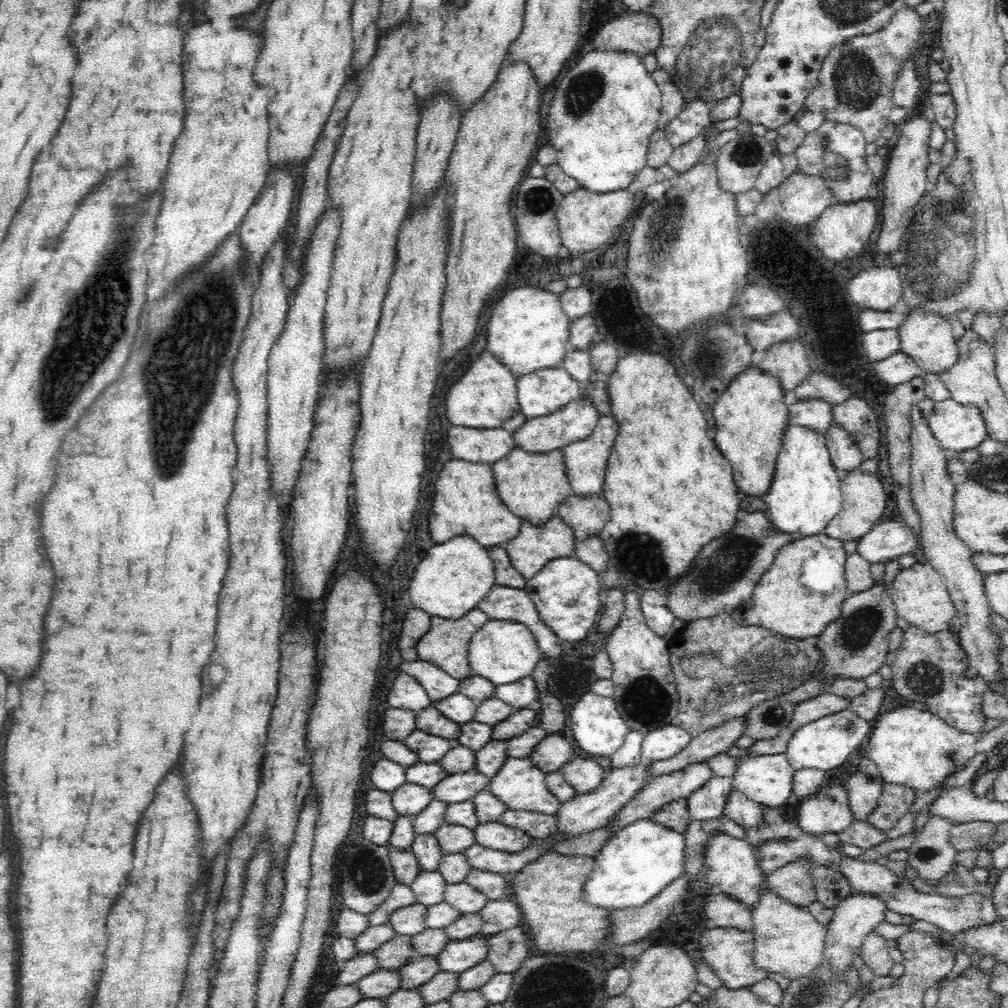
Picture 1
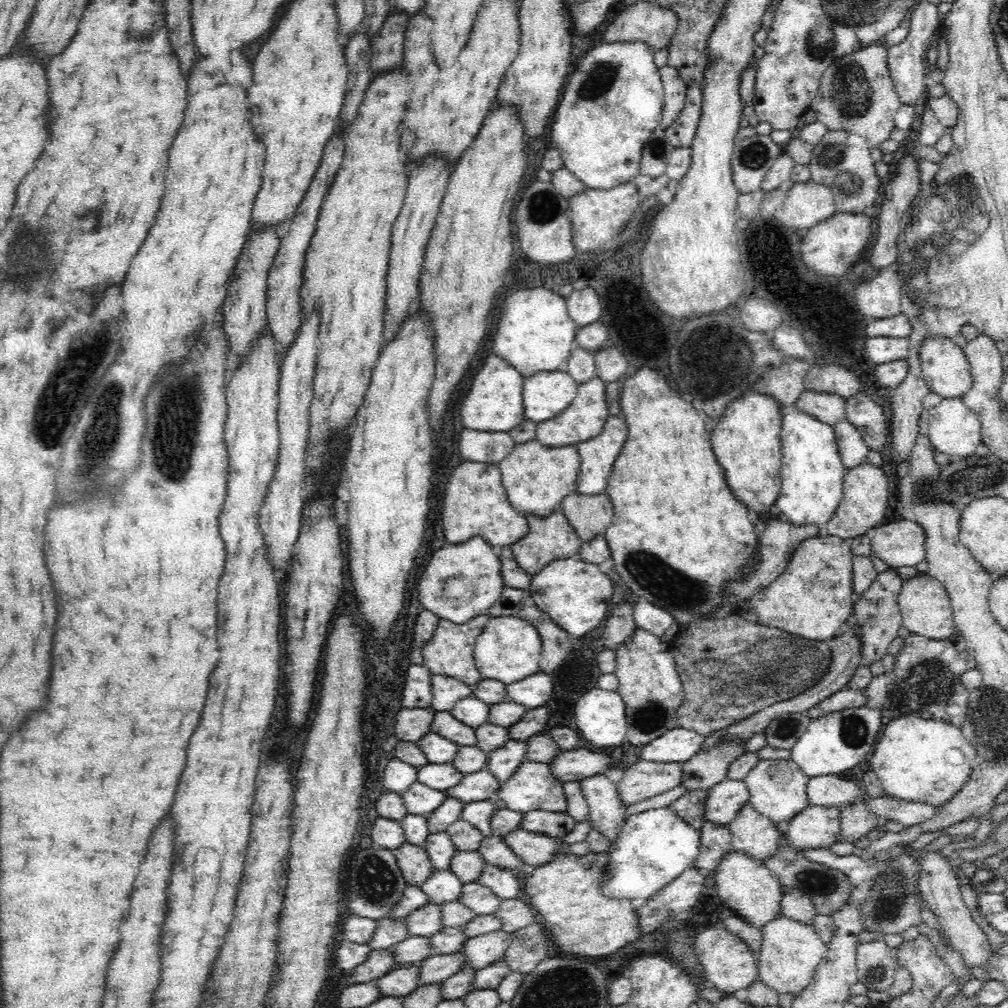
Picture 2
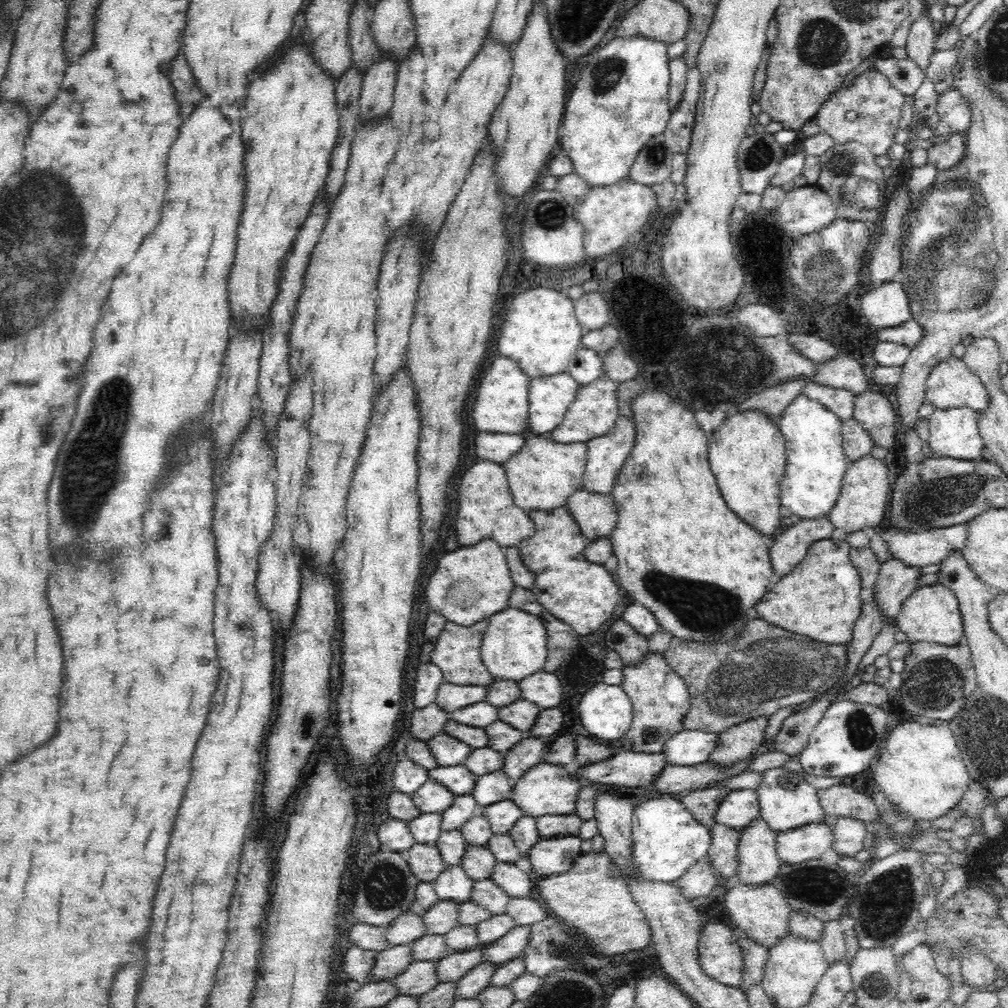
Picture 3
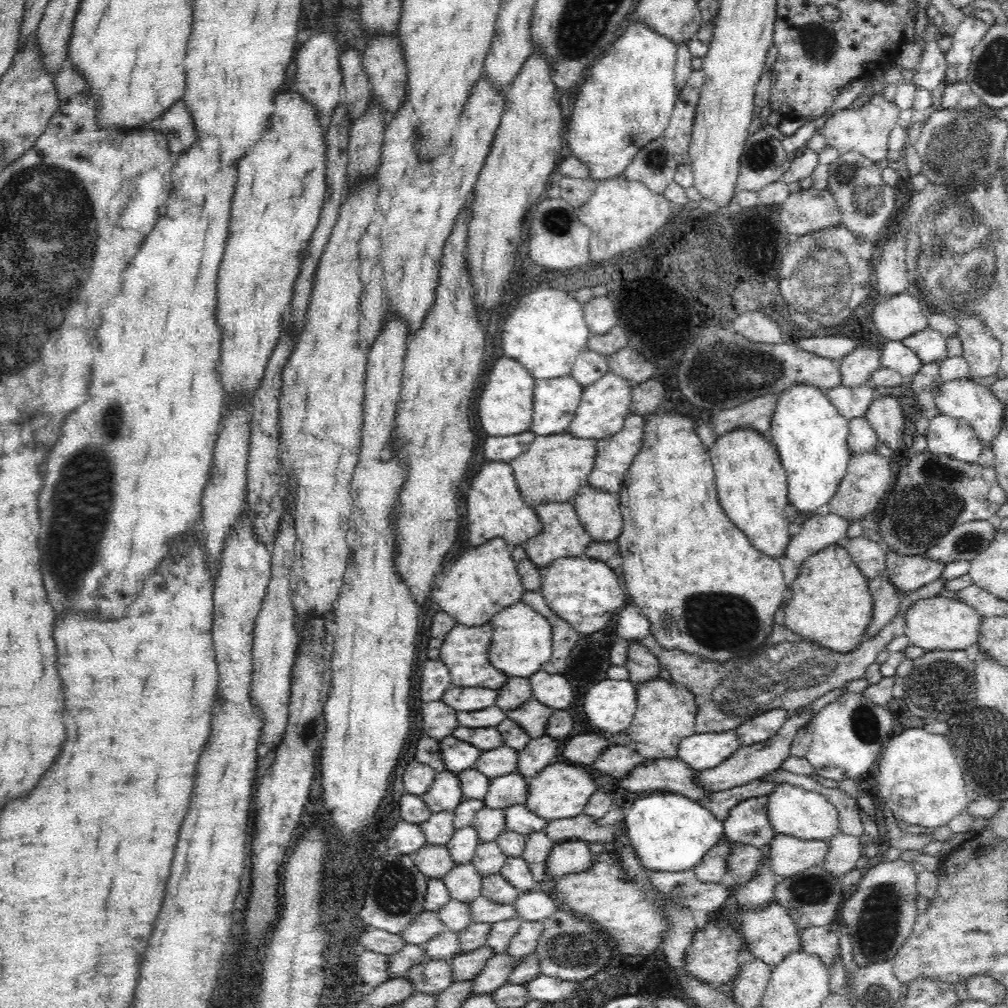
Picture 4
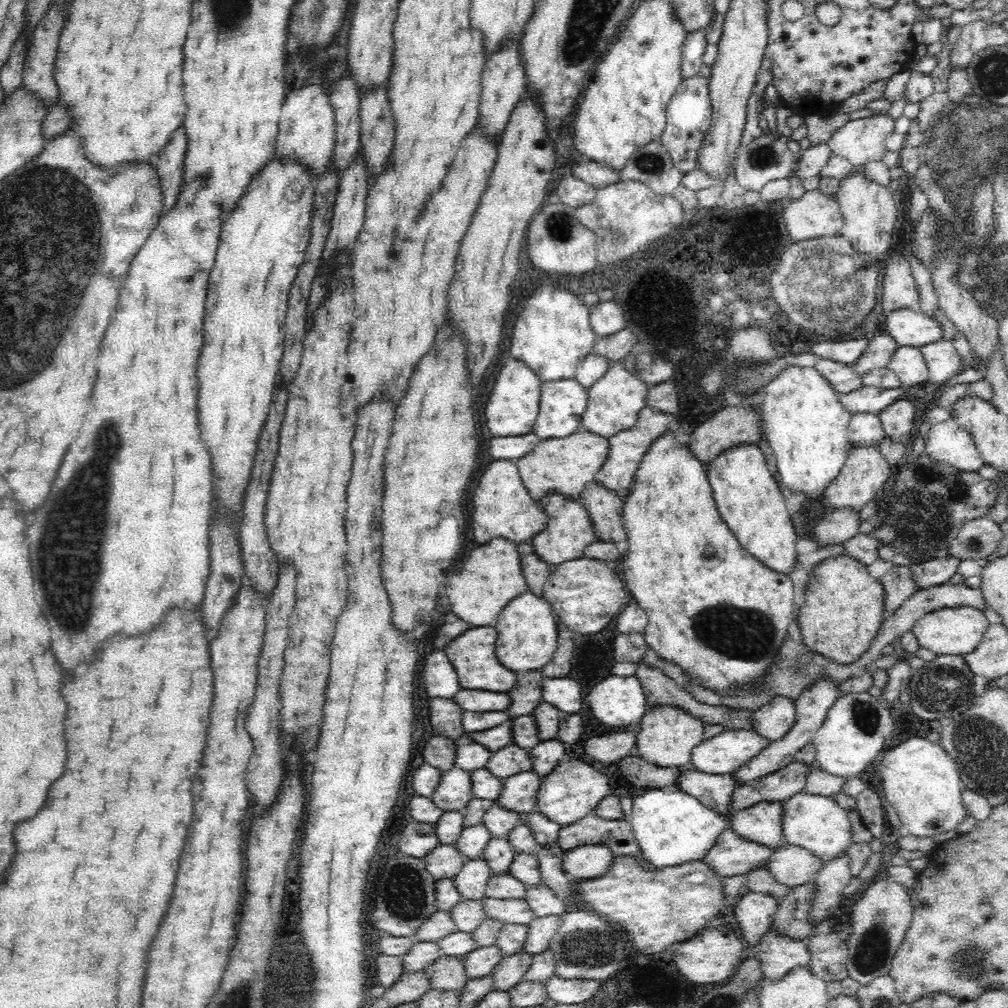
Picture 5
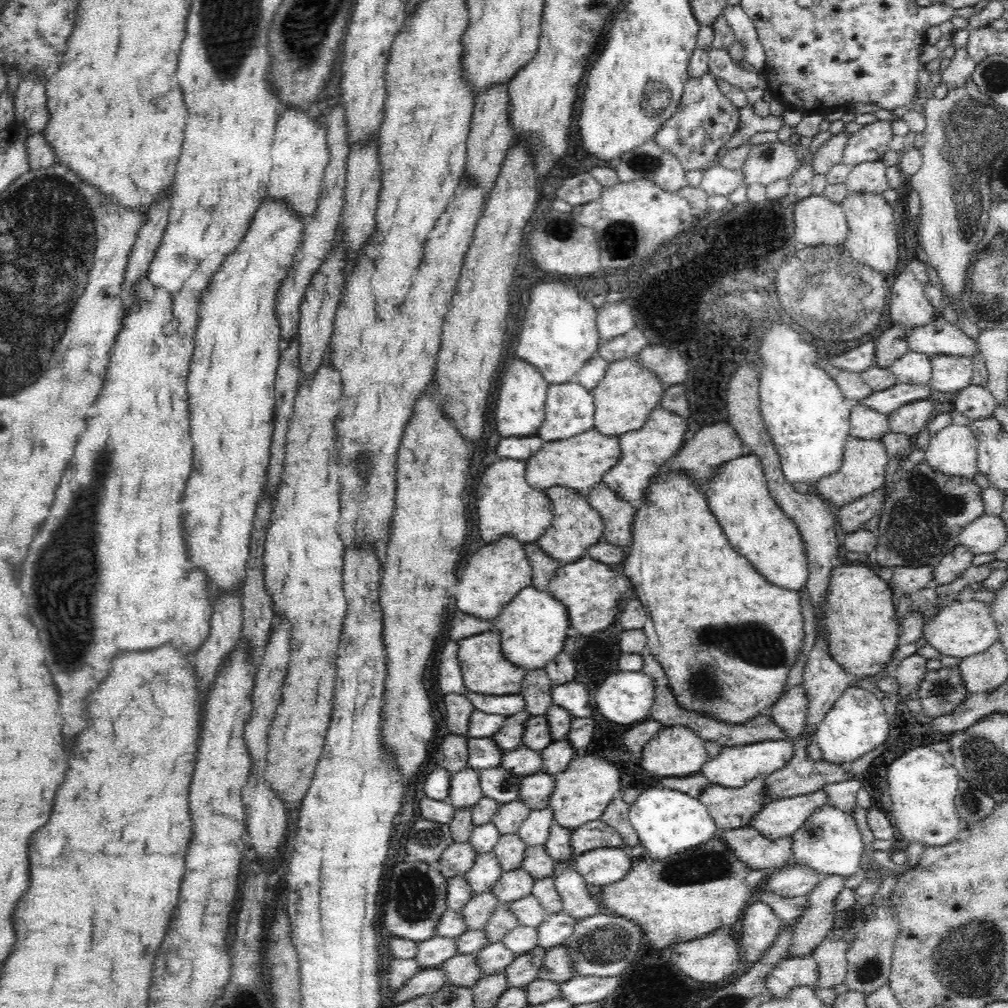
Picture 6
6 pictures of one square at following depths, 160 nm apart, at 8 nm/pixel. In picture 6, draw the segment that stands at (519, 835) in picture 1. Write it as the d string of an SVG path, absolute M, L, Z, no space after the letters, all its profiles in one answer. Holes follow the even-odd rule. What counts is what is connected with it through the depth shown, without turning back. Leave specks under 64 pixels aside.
M596 848L575 855L575 870L586 883L603 887L620 882L630 872L630 855L620 848Z

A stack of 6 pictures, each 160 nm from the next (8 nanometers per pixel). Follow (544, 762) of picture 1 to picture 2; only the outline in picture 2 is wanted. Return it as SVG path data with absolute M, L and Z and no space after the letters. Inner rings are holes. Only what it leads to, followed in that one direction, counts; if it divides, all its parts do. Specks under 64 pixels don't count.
M580 747L574 750L560 749L548 766L558 780L579 782L593 774L606 774L606 770L614 768L614 761L606 753Z

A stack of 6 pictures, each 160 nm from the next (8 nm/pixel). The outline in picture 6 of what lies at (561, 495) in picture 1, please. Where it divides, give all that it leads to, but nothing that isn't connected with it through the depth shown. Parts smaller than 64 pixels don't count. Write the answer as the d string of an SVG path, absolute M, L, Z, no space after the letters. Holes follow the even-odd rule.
M592 428L582 434L560 442L545 442L544 448L526 460L526 480L532 488L545 491L554 486L564 486L575 490L580 496L588 496L589 490L602 481L621 459L621 445L618 436L604 436Z

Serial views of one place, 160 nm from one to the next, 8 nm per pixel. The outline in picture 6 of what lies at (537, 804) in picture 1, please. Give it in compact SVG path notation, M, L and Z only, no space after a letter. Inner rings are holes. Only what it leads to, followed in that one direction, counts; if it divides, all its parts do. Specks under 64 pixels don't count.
M598 755L575 756L568 768L555 776L549 808L554 809L554 821L559 826L576 830L586 822L601 819L602 812L617 795L621 795L618 767Z

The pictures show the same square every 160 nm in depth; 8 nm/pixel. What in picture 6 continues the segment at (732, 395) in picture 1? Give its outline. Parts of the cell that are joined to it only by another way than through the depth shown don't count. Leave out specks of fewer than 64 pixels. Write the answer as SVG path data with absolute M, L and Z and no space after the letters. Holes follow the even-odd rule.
M746 453L738 458L724 462L710 483L701 491L706 495L706 501L714 518L718 519L728 542L739 555L746 557L756 567L758 574L766 582L786 588L788 591L800 592L807 584L809 562L805 546L796 524L784 513L772 497L760 457Z

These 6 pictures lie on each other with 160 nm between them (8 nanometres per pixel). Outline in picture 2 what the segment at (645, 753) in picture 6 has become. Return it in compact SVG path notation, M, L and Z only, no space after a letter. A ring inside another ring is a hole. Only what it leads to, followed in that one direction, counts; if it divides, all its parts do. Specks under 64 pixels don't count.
M634 629L629 639L617 648L615 655L617 691L626 705L626 738L630 744L642 748L677 727L677 708L683 701L683 684L669 643L662 642L659 636L644 629Z

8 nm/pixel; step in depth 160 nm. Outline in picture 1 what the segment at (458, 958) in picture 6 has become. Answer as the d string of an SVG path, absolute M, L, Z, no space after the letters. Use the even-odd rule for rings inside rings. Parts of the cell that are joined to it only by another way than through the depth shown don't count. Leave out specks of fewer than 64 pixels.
M378 970L355 982L362 998L386 998L401 988L399 971Z

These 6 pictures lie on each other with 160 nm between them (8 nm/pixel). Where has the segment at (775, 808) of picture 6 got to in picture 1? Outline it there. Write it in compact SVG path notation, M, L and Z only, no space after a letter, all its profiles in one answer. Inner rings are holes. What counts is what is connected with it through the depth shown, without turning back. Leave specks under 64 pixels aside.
M714 775L702 788L687 797L690 819L706 824L724 816L726 797L732 789L732 778Z

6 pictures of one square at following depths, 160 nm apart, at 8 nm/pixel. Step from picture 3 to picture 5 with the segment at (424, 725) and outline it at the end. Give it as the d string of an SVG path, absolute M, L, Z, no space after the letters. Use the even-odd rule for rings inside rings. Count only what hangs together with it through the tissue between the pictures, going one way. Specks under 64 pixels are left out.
M429 698L430 724L436 734L446 738L458 738L464 734L462 728L463 708L451 698Z

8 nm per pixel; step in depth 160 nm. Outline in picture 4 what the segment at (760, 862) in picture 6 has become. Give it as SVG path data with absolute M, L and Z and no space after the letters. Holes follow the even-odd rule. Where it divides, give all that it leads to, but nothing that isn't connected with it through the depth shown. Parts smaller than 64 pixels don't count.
M722 838L691 870L702 883L717 884L728 872L727 856L732 854L732 842Z

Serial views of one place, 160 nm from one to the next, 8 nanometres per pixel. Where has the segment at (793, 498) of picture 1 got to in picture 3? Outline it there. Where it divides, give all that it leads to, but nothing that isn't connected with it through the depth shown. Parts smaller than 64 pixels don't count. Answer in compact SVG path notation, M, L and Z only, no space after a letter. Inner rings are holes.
M800 392L784 410L777 423L786 441L787 465L780 488L780 502L792 510L793 519L829 516L838 496L849 464L844 449L842 421L836 414Z

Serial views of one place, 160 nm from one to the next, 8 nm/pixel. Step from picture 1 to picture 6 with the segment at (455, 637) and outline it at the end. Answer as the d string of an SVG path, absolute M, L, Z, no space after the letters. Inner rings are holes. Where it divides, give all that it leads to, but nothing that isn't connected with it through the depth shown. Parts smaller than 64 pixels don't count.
M484 632L478 636L470 636L466 640L458 640L458 662L464 674L464 686L470 692L480 694L513 695L518 694L520 684L524 680L526 670L518 668L504 660L500 650L501 636L499 632Z

